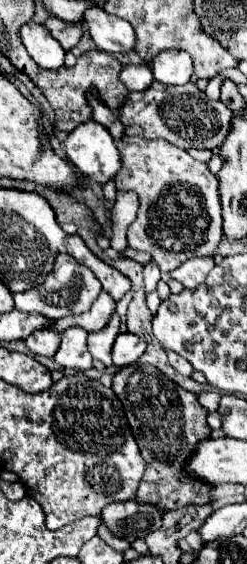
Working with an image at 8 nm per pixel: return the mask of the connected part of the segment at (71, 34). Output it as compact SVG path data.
M51 17L51 19L47 19L45 27L49 27L51 35L65 47L65 51L73 49L79 43L79 39L83 37L83 23L67 23L63 19Z

